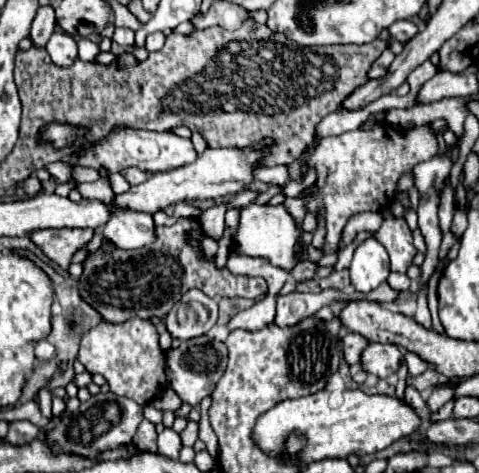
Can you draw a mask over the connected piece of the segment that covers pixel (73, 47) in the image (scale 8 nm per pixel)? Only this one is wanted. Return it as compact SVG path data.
M52 33L46 51L58 67L70 67L78 59L78 45L74 37L66 33Z

